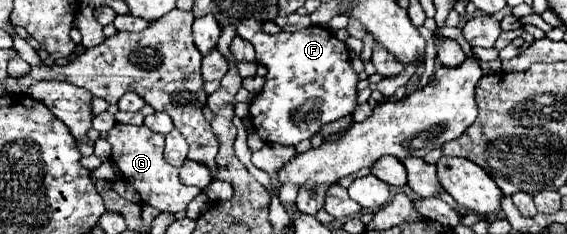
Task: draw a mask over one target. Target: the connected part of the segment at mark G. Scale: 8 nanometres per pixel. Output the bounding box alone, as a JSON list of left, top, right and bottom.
[107,124,201,212]

